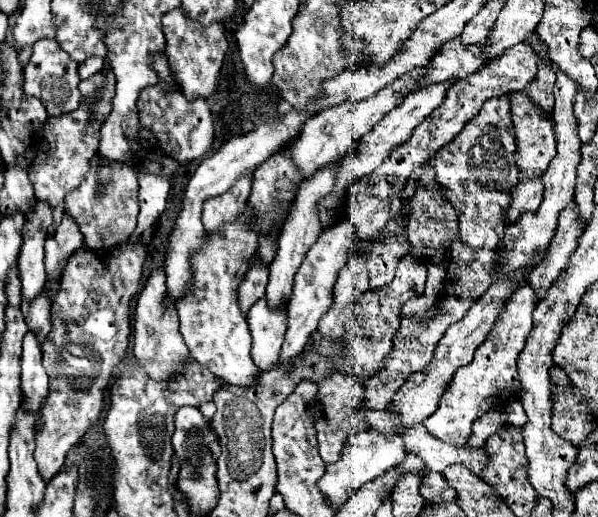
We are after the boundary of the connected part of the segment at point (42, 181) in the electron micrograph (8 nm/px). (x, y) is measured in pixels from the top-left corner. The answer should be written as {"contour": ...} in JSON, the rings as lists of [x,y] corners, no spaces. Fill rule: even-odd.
{"contour":[[[111,67],[105,71],[105,81],[95,99],[81,99],[79,107],[67,115],[51,117],[45,123],[41,137],[39,153],[33,165],[29,167],[29,179],[35,187],[35,197],[45,201],[53,209],[53,225],[59,225],[65,211],[65,193],[79,187],[83,175],[89,171],[89,159],[97,153],[99,147],[99,127],[111,111],[111,101],[115,97],[115,75]]]}

